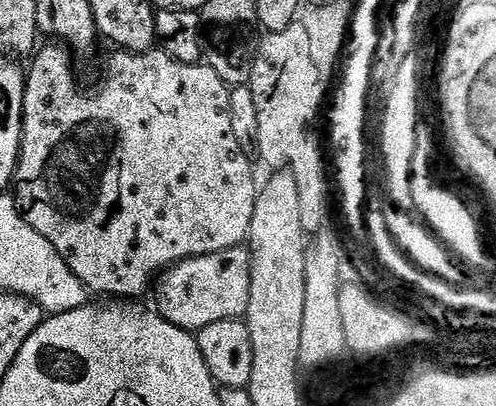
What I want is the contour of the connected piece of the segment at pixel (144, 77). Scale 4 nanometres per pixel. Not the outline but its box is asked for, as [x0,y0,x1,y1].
[16,45,260,300]

